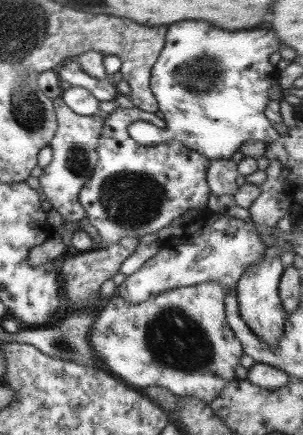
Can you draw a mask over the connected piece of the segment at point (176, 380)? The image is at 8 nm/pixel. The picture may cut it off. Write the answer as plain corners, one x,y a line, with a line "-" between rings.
201,282
195,286
161,291
139,303
129,303
115,292
97,310
94,324
87,334
89,345
108,373
132,388
159,386
175,396
193,396
209,404
227,383
236,378
235,366
239,366
243,354
239,340
225,321
226,292
226,288
217,282

